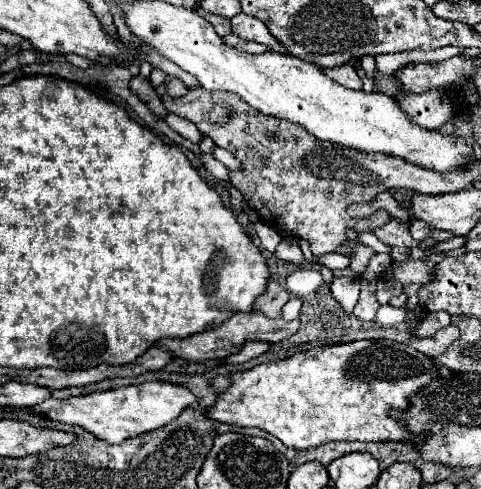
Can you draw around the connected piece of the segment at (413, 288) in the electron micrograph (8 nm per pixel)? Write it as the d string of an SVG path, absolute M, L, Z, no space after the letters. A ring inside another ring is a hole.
M410 282L410 284L406 284L404 286L404 292L406 292L406 296L408 296L408 304L406 304L406 308L414 308L416 304L418 304L418 290L422 288L424 284L414 284L414 282Z

